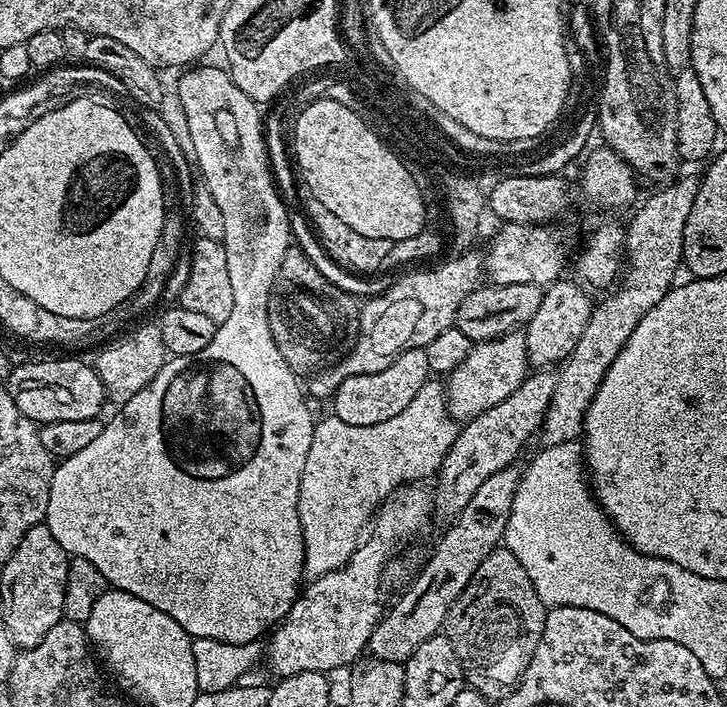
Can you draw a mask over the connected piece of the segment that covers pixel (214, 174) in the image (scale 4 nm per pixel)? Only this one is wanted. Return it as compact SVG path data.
M196 66L191 70L185 71L184 76L180 80L180 104L184 107L184 116L188 119L188 134L192 138L192 146L196 150L196 162L200 166L201 172L204 174L206 187L212 193L214 200L216 200L218 207L222 210L223 221L226 222L225 236L223 244L226 250L226 261L229 263L231 288L234 290L234 310L230 310L230 318L226 318L226 322L222 322L216 329L214 338L210 338L210 346L206 346L206 350L198 350L198 354L190 354L189 356L172 356L164 361L162 370L158 370L158 374L154 378L154 382L150 382L150 386L146 386L142 390L138 390L138 394L134 394L134 398L130 398L127 402L119 405L116 417L113 418L109 424L105 423L101 427L98 438L94 438L94 442L90 442L90 446L85 446L83 450L78 450L78 454L73 456L65 456L56 464L54 470L54 478L50 482L50 502L46 506L46 514L44 515L44 523L48 525L50 534L54 534L54 538L58 538L58 546L62 546L62 550L68 552L69 557L77 556L78 558L86 558L86 562L94 562L94 566L98 566L98 570L102 570L102 574L108 579L109 585L117 592L129 592L134 594L134 598L142 598L142 602L150 602L150 606L154 606L158 610L162 610L166 614L170 614L170 618L174 618L174 622L178 622L178 626L182 626L182 630L186 630L188 635L201 640L202 638L210 638L218 642L230 642L231 644L254 644L261 638L260 635L271 633L283 621L285 614L290 610L290 606L294 606L294 602L300 596L302 591L302 583L305 579L304 575L304 535L302 534L302 526L300 525L300 511L298 510L298 502L300 501L300 483L302 482L302 470L306 466L306 454L310 454L310 442L312 435L316 429L314 423L314 415L308 409L309 401L306 399L305 389L302 384L299 384L297 373L293 372L291 366L286 362L286 358L282 358L282 354L278 354L278 346L274 342L274 334L270 334L270 322L268 321L268 299L272 293L272 283L276 277L277 270L282 266L284 255L290 247L290 231L289 231L289 209L284 209L284 204L280 201L280 196L276 193L276 184L272 181L272 168L268 165L268 152L264 149L264 140L266 141L266 124L265 121L260 121L261 109L253 102L253 100L246 94L242 94L242 90L238 90L238 86L233 82L231 75L223 67L220 68L200 68L204 66Z

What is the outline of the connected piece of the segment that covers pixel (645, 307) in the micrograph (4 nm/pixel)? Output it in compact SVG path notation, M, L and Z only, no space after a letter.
M694 175L673 179L665 183L657 190L653 196L648 196L644 200L644 205L632 216L632 221L624 228L624 260L626 267L618 280L618 287L609 291L604 301L597 303L590 314L590 322L586 330L582 330L582 338L574 342L574 350L566 357L563 364L559 365L556 372L556 385L554 386L554 398L550 398L550 406L544 415L544 421L538 433L539 443L543 447L558 446L562 442L571 440L579 441L584 430L584 419L586 410L590 410L590 402L594 402L594 394L598 394L598 386L602 386L602 378L606 378L606 370L618 358L622 346L634 334L634 326L662 302L662 298L668 293L668 289L673 287L677 279L676 271L681 271L684 258L684 223L686 218L690 218L690 206L700 189L700 181Z

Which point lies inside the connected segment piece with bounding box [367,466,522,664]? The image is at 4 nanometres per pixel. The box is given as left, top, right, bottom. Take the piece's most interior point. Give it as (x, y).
(419, 613)

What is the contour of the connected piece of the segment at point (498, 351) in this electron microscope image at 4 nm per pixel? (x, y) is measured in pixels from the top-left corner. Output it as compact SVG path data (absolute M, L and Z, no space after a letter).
M523 331L508 332L499 340L482 340L473 343L466 362L462 362L446 376L446 395L452 419L467 422L481 416L490 406L498 406L502 398L510 398L514 390L530 375Z

